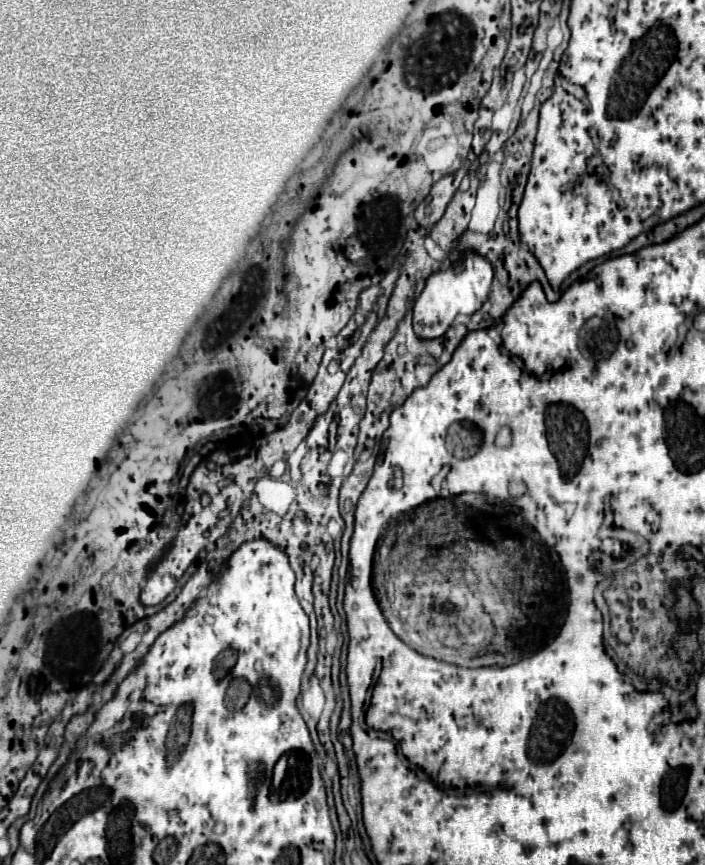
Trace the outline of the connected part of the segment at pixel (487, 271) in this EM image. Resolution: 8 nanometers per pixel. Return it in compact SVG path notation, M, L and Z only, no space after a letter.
M466 251L462 261L452 263L448 269L440 269L426 279L422 293L414 301L414 331L418 337L436 339L442 337L456 315L472 315L476 313L484 301L488 299L492 285L494 269L492 265L478 253Z

